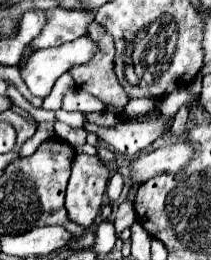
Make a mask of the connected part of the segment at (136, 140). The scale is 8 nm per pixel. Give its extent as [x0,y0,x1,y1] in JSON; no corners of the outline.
[84,117,170,157]

